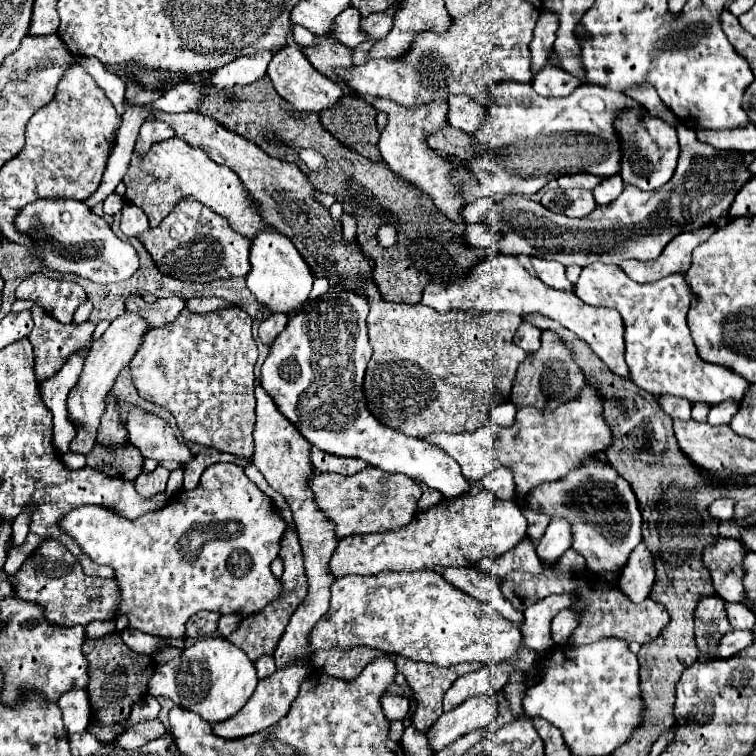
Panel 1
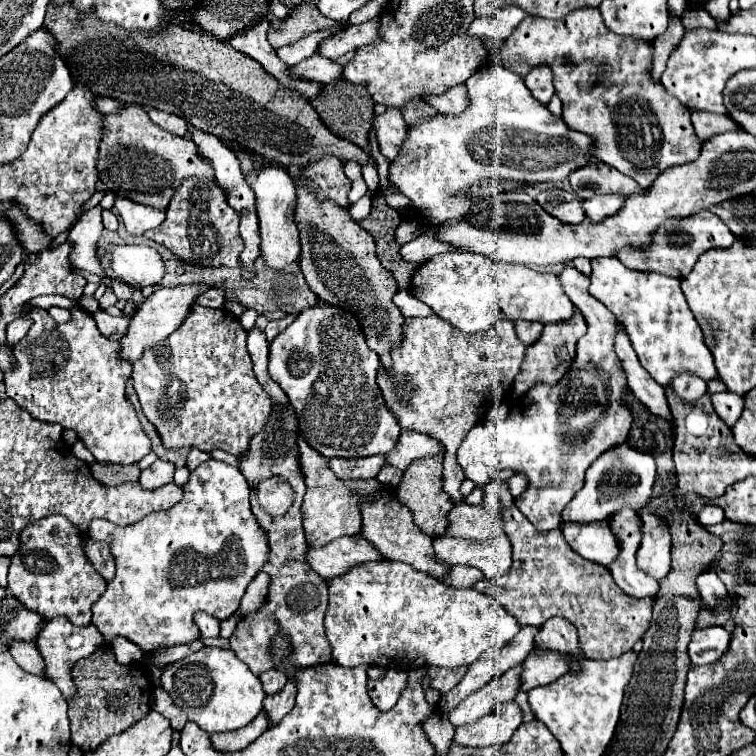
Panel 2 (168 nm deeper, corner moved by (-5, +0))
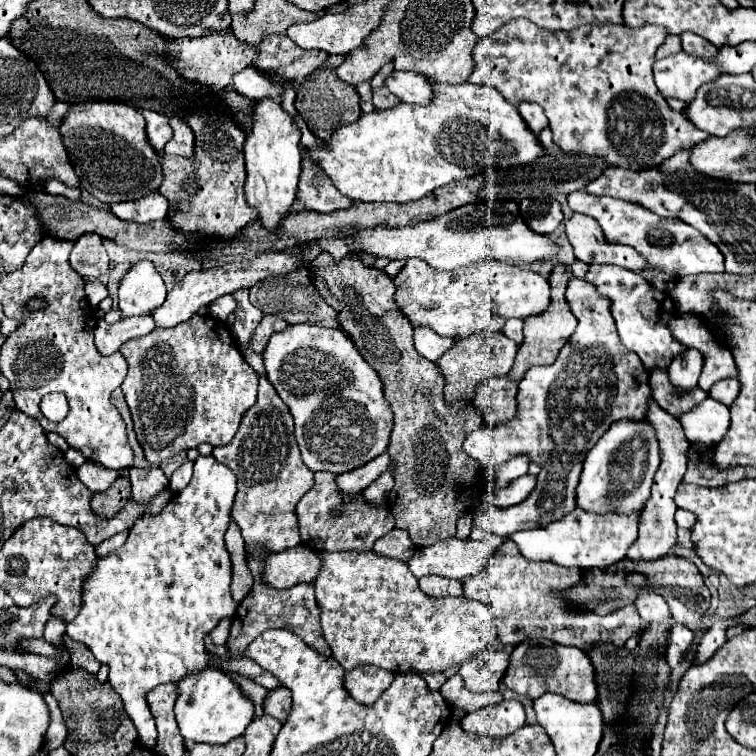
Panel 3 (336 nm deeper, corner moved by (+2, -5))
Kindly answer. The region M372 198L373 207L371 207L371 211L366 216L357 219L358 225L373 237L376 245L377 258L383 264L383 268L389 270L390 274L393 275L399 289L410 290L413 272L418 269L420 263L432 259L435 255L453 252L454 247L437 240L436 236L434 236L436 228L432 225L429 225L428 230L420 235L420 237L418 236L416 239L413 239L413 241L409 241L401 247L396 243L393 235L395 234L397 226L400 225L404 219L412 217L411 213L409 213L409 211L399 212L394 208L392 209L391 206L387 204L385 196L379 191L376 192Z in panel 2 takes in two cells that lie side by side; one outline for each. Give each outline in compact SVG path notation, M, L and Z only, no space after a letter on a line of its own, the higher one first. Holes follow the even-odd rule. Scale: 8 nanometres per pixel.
M381 192L372 196L371 211L357 219L358 225L369 233L376 245L377 258L385 270L393 275L400 290L410 290L413 272L418 269L418 263L408 263L399 255L400 245L396 243L395 229L400 223L412 215L409 211L399 212L392 209Z
M429 225L428 230L420 235L420 237L418 236L413 241L402 245L402 247L400 246L399 255L401 259L408 263L420 264L432 259L435 255L454 251L452 245L437 240L434 233L436 233L436 228Z

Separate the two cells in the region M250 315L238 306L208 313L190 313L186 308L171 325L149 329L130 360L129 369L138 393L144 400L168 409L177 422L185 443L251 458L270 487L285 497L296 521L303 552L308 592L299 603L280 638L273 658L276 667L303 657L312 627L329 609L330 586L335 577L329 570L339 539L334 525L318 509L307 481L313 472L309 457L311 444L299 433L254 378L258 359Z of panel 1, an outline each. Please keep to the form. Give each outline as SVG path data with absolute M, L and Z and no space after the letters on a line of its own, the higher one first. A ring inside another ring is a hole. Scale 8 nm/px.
M238 306L224 307L208 313L190 313L186 308L171 325L149 329L130 360L129 369L138 393L144 400L168 409L177 422L185 443L252 458L253 431L257 419L254 365L258 359L257 344L252 335L250 315Z
M255 380L256 423L253 431L252 464L264 475L270 487L285 497L296 521L297 535L303 552L303 561L308 581L308 592L299 603L288 623L284 635L280 638L273 658L276 667L285 667L287 661L303 657L308 651L307 637L312 627L329 609L330 586L335 577L329 570L332 554L338 546L339 539L334 532L334 525L318 509L307 481L313 472L309 457L311 444L299 433L278 409L271 397L267 395L258 380Z

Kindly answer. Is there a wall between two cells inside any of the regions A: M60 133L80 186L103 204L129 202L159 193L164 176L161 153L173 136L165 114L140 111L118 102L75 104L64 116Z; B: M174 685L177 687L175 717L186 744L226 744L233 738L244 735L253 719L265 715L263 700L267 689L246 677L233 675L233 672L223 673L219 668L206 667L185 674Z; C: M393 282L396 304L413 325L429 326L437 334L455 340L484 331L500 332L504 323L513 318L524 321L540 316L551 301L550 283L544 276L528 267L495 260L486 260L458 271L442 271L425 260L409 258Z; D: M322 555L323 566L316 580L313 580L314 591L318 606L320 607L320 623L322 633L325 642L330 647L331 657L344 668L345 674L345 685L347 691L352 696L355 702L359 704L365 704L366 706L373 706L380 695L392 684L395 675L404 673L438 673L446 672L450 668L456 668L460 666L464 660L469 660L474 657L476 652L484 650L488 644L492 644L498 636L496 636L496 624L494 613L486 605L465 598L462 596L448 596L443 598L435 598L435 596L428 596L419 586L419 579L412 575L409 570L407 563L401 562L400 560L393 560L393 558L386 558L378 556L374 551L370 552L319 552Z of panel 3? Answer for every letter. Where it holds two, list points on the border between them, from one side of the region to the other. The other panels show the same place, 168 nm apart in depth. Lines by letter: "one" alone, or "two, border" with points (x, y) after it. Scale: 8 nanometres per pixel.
A: two, border (141, 111), (147, 139), (160, 153)
B: two, border (226, 674), (239, 686), (253, 704), (254, 718)
C: one
D: two, border (346, 671), (352, 670), (356, 666), (376, 666), (392, 671), (395, 674)

